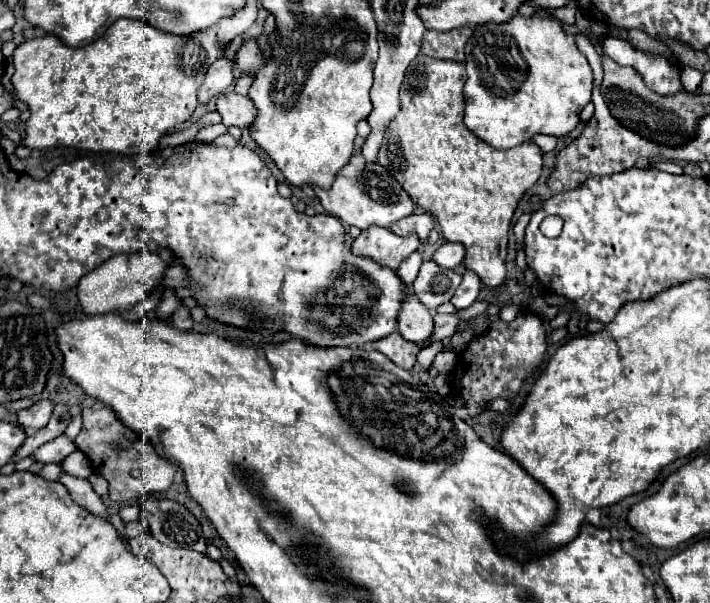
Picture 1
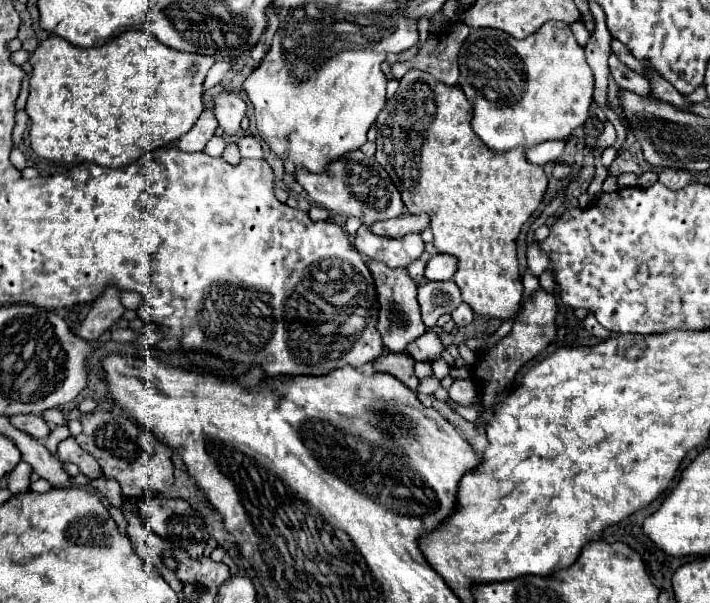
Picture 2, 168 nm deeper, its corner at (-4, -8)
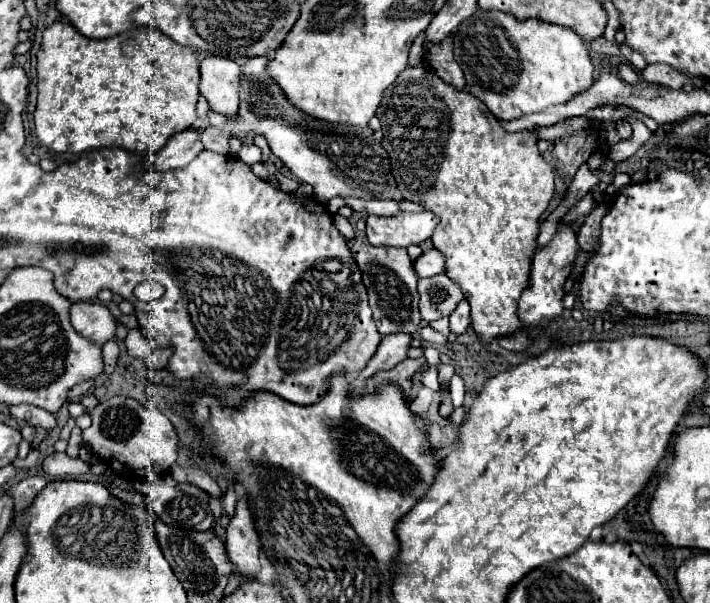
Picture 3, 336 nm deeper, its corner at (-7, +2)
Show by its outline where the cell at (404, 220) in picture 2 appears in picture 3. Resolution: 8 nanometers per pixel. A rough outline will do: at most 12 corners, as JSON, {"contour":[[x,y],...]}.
{"contour":[[373,200],[363,212],[375,216],[397,216],[399,200]]}

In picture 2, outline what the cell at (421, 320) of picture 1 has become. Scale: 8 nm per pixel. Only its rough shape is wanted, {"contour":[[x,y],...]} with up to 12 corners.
{"contour":[[368,260],[380,306],[376,330],[402,352],[426,332],[406,268]]}

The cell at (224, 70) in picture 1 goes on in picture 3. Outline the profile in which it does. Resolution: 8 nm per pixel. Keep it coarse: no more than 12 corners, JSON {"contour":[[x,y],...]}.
{"contour":[[201,132],[171,136],[149,164],[155,170],[187,166],[203,150]]}

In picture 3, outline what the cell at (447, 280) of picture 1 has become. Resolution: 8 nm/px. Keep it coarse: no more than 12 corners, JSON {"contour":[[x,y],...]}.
{"contour":[[447,274],[419,280],[425,322],[449,316],[465,298]]}

